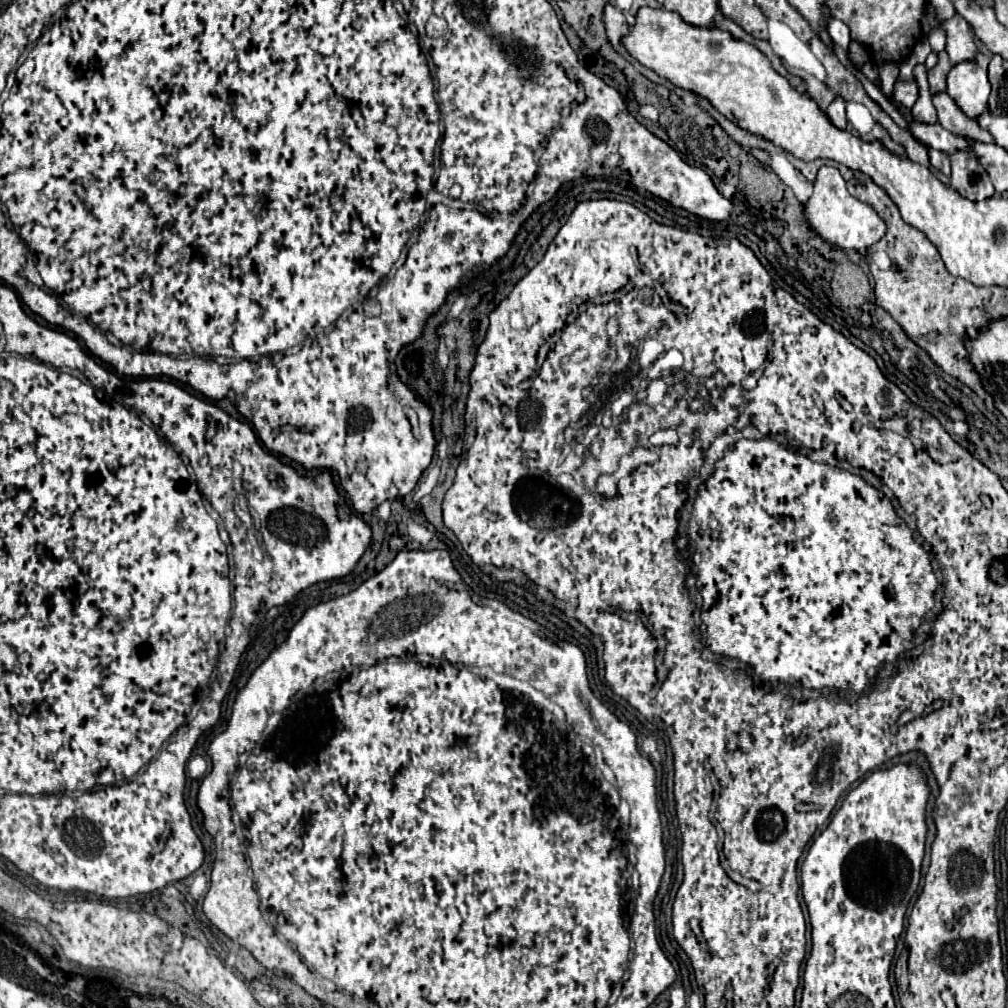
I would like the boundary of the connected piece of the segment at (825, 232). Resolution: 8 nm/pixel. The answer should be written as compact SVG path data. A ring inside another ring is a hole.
M822 167L818 171L818 179L814 183L814 193L808 199L806 207L806 219L810 223L810 227L824 237L828 243L844 249L844 251L864 251L870 245L874 245L876 241L880 241L886 233L886 223L878 217L878 213L858 201L856 197L852 197L846 189L846 181L842 179L842 175L838 173L836 167Z

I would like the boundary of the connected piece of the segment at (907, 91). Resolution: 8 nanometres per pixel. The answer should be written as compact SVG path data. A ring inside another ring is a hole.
M898 81L894 87L894 101L892 101L894 107L897 110L900 110L900 107L911 109L916 101L918 101L918 85L914 81L910 83Z

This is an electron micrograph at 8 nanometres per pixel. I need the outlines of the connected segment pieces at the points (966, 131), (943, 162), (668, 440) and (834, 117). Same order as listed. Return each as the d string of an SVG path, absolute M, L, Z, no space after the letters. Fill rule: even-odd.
M944 91L932 93L932 103L934 103L936 113L938 113L938 123L944 129L958 133L958 135L964 135L964 137L972 137L972 139L982 141L982 143L992 143L990 133L986 133L976 121L972 121L972 118L966 117L958 109L954 99L948 97L948 93L944 93Z
M928 149L928 153L930 153L930 163L932 163L932 167L936 167L936 169L940 169L942 173L950 175L950 161L948 161L948 155L942 153L942 151L938 151L938 149Z
M660 429L660 431L656 431L654 435L650 435L650 439L648 439L654 447L658 447L658 445L678 445L678 433L676 433L676 429Z
M836 97L826 109L826 115L838 129L846 129L846 105L848 101L842 101L842 97Z

